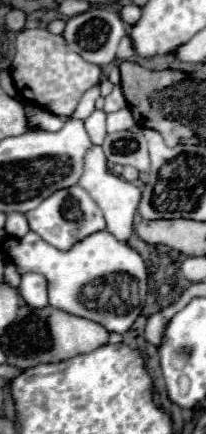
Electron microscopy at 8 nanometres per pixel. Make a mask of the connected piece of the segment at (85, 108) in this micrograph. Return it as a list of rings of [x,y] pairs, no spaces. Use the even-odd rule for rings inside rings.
[[[97,87],[89,89],[89,91],[81,97],[81,101],[79,101],[79,105],[77,105],[77,109],[73,111],[71,117],[85,121],[85,119],[95,111],[95,101],[97,101],[97,97],[99,97],[99,89],[97,89]]]

